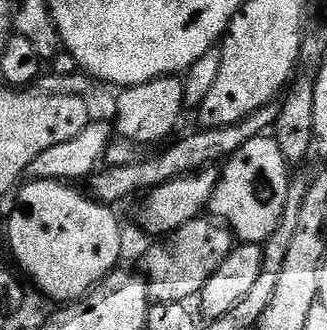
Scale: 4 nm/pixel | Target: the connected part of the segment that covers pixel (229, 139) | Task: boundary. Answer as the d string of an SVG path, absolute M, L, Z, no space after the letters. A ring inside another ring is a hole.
M275 103L265 105L257 111L253 111L253 115L245 115L245 119L241 119L237 123L229 123L220 129L196 128L196 133L191 133L188 137L181 138L180 141L172 140L163 147L165 149L160 148L155 151L160 151L160 153L152 152L150 155L141 158L137 163L129 163L128 166L100 168L86 178L86 192L103 205L115 207L118 206L118 201L123 201L126 197L133 196L134 193L143 195L152 189L161 187L161 183L169 183L173 179L190 177L208 167L218 166L220 163L226 162L227 158L231 157L245 143L249 143L249 139L264 136L275 124L279 108L280 106Z

